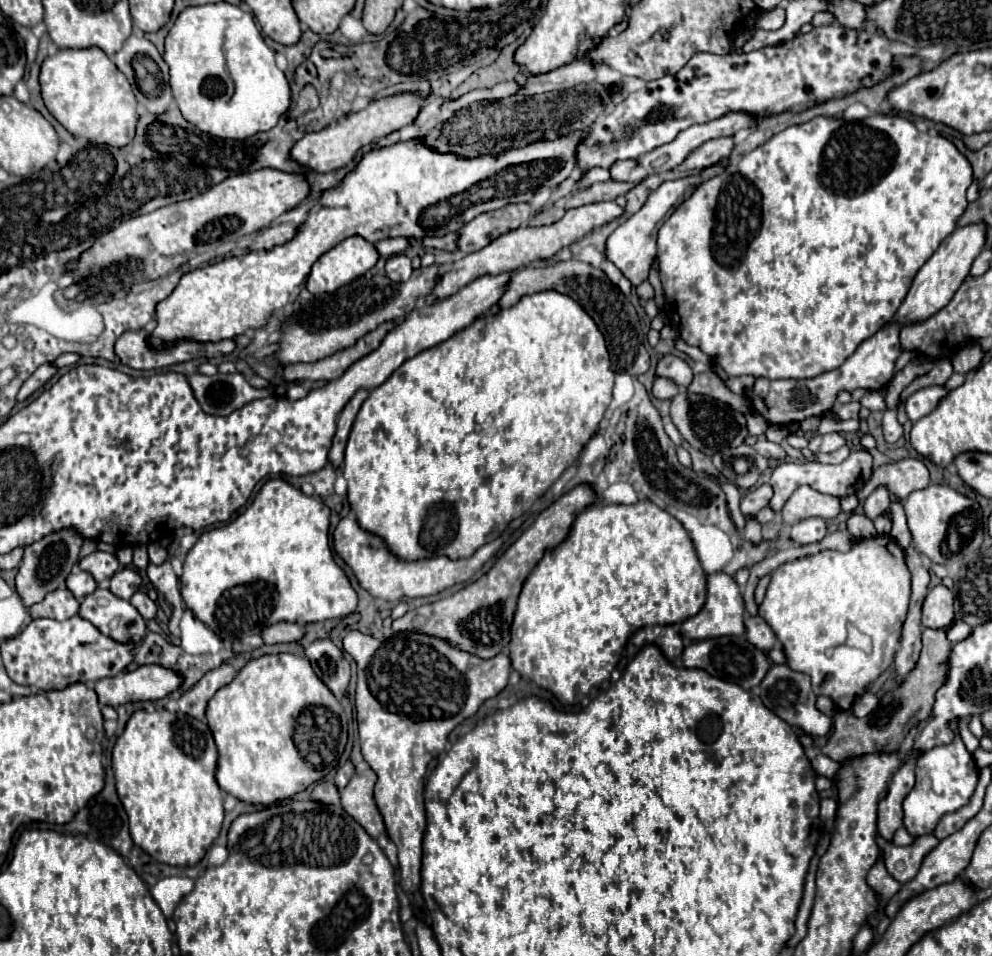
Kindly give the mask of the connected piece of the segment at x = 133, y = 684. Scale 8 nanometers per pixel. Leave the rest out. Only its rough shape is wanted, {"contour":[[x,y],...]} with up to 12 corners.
{"contour":[[161,665],[99,679],[99,703],[119,707],[177,691],[183,677]]}

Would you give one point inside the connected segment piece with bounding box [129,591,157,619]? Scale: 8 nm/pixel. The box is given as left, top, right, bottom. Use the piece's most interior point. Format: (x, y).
(140, 601)

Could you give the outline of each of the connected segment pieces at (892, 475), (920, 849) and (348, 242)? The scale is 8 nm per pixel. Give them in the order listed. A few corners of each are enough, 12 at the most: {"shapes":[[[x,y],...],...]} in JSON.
{"shapes":[[[901,459],[875,467],[857,491],[867,499],[885,487],[901,503],[929,485],[919,459]],[[877,835],[887,873],[905,883],[917,875],[925,855],[939,845],[935,835],[897,847]],[[349,237],[315,261],[313,295],[333,293],[365,275],[379,255]]]}

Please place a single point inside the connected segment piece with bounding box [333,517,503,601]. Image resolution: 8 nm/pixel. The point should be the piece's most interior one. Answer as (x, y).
(383, 576)

